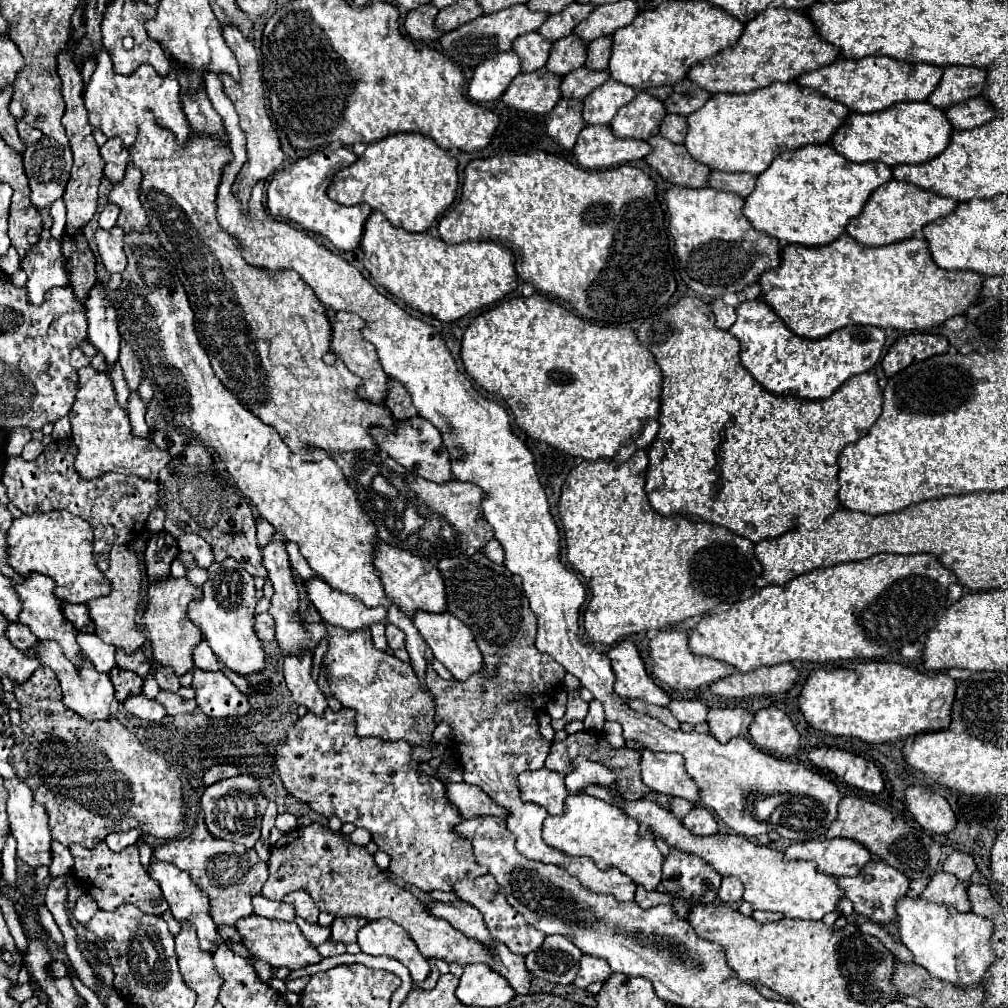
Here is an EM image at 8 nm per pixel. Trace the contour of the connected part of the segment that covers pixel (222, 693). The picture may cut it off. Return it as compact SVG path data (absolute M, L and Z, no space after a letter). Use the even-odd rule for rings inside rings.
M194 668L192 688L196 690L196 702L200 710L214 718L242 716L248 712L246 696L218 670L206 672Z

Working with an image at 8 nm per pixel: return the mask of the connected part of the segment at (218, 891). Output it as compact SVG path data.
M198 806L196 808L196 824L194 828L190 830L190 834L186 838L174 838L174 840L166 840L166 842L160 842L156 846L152 846L152 858L156 860L164 860L164 862L172 862L174 866L178 866L180 870L186 870L192 878L192 882L208 896L210 900L210 916L216 924L234 924L238 918L242 916L250 916L252 914L252 896L260 894L262 890L262 884L266 882L268 878L268 870L266 870L266 862L260 860L260 856L256 854L254 848L246 850L246 846L242 844L236 844L236 842L228 842L228 840L220 840L220 838L214 838L208 830L206 830L206 824L204 824L204 818L202 818L202 808Z

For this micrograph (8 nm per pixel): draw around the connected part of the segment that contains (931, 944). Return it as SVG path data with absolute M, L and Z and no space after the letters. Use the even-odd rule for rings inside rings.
M904 896L898 900L898 922L902 944L912 952L914 962L924 966L928 974L958 988L982 984L984 974L994 962L994 954L990 952L990 920L972 912L960 914L950 906L940 906L924 902L920 898Z

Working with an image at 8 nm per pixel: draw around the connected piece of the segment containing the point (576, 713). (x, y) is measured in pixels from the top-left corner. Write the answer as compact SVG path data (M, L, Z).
M578 690L568 692L568 708L566 714L560 720L552 720L552 728L554 730L564 730L566 724L570 724L572 720L584 720L588 714L588 702L584 702L578 696Z

